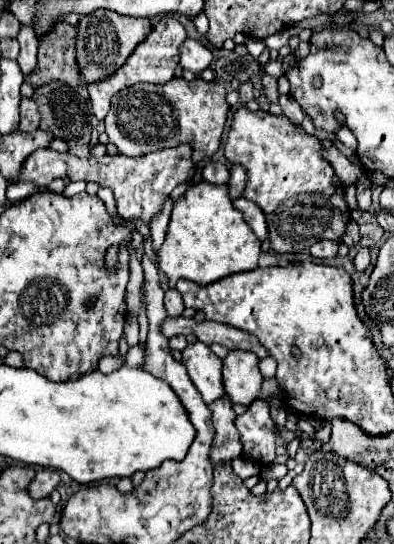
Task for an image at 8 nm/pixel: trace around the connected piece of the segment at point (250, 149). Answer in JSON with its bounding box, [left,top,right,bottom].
[225,107,351,253]

